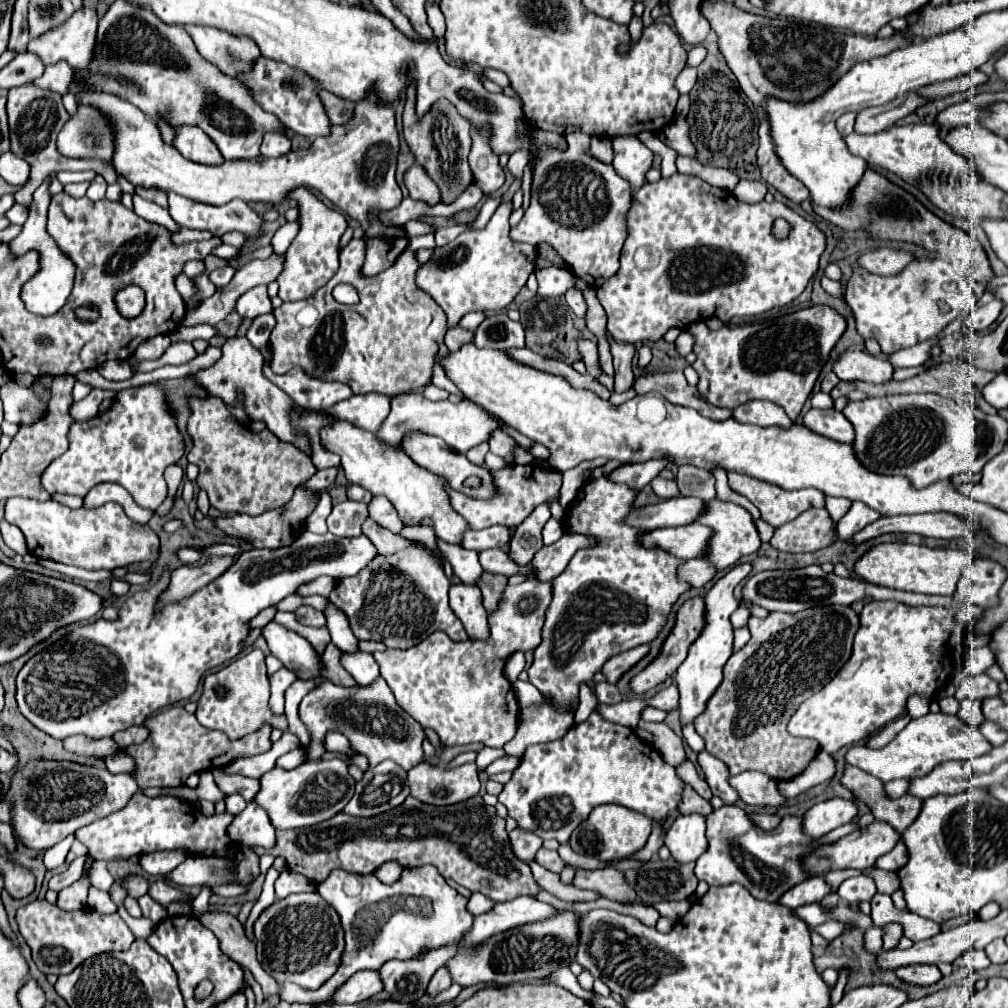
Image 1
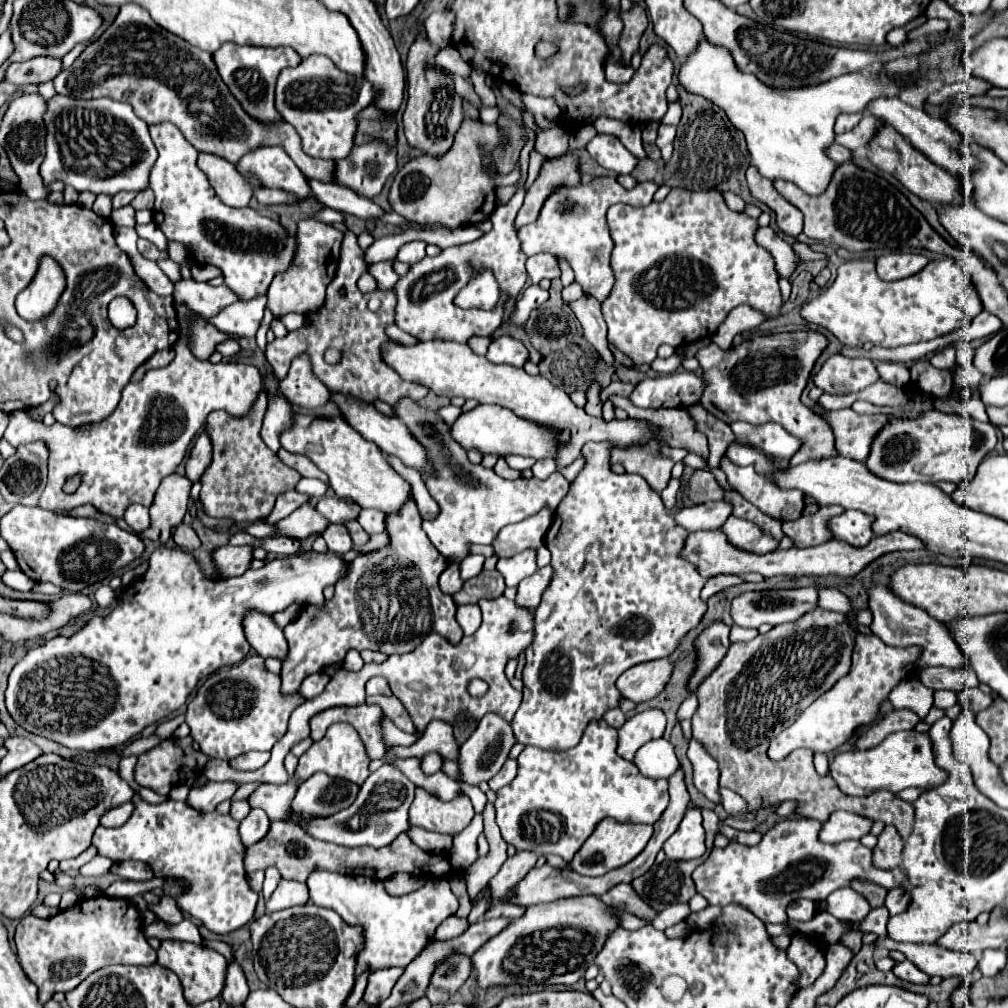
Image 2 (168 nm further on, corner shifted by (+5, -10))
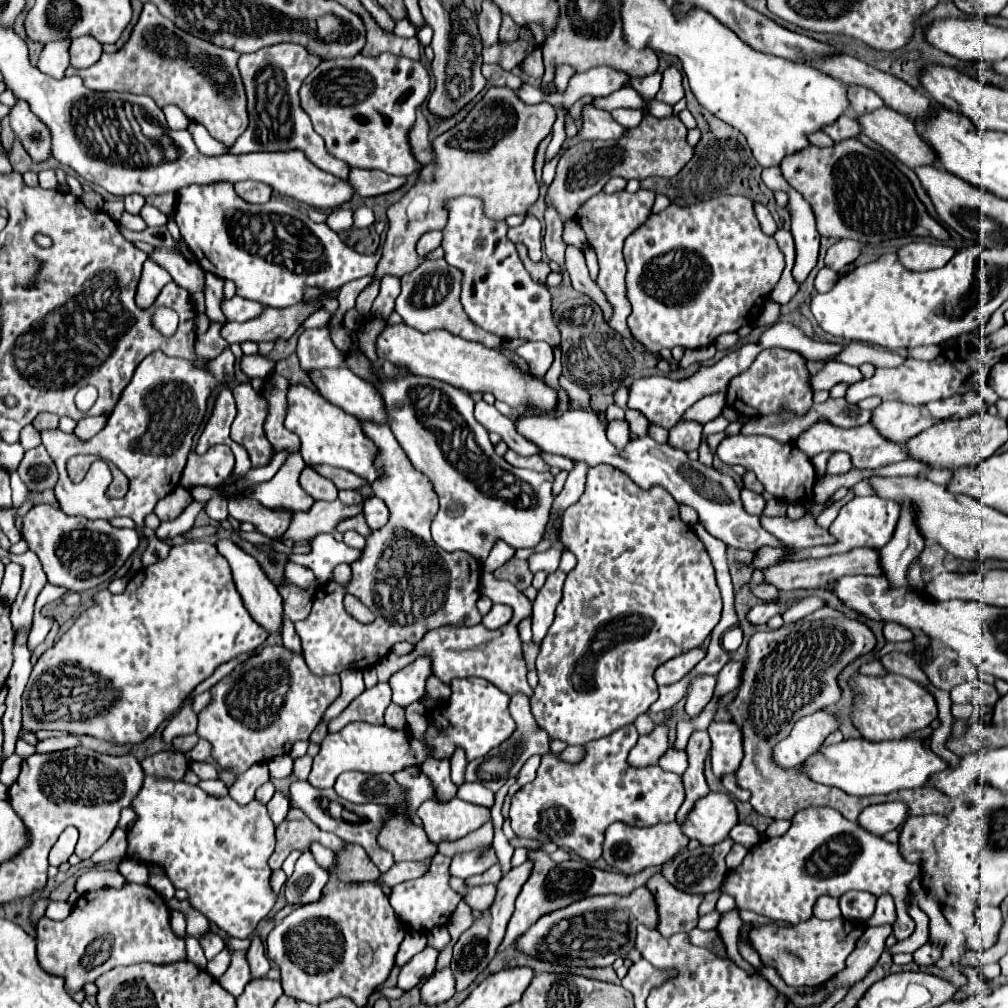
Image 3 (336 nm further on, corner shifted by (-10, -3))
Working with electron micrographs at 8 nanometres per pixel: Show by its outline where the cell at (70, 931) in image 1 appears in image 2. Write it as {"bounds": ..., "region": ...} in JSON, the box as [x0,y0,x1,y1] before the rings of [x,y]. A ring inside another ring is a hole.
{"bounds":[15,896,157,1002],"region":[[[109,896],[83,898],[49,920],[37,920],[29,914],[23,916],[15,932],[15,944],[19,964],[39,988],[41,1002],[49,1002],[55,992],[71,992],[89,974],[105,966],[149,966],[157,960],[157,952],[143,934],[143,916],[137,906],[131,900]]]}

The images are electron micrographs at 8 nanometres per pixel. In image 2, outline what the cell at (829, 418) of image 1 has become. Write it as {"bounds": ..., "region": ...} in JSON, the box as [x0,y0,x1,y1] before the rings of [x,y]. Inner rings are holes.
{"bounds":[825,408,921,462],"region":[[[845,408],[845,410],[837,410],[837,412],[827,412],[825,414],[825,420],[829,420],[831,428],[833,428],[833,434],[835,434],[835,448],[839,450],[841,456],[847,456],[847,458],[853,458],[853,460],[859,460],[859,462],[865,462],[867,456],[869,456],[869,448],[875,440],[875,436],[895,418],[919,418],[921,412],[893,412],[893,414],[857,414],[853,412],[851,408]]]}

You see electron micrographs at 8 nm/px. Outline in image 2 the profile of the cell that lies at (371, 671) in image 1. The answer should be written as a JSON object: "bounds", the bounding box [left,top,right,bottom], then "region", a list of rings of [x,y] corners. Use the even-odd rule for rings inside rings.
{"bounds":[367,678,393,696],"region":[[[371,678],[367,682],[367,694],[369,696],[375,696],[375,694],[381,694],[381,696],[393,696],[391,688],[389,688],[389,682],[385,678]]]}

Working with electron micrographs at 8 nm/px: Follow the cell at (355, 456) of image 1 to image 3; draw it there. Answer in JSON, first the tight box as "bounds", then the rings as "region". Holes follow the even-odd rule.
{"bounds":[286,385,384,485],"region":[[[292,385],[288,391],[288,413],[286,413],[286,427],[288,431],[300,437],[300,453],[310,463],[326,463],[332,467],[348,469],[362,477],[368,485],[376,483],[384,477],[384,469],[376,467],[378,449],[366,433],[362,433],[362,421],[354,415],[348,415],[340,407],[332,405],[320,393],[310,391],[304,385]]]}

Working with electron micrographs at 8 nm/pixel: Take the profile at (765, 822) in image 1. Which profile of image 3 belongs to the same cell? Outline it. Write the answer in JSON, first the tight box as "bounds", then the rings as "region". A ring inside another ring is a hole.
{"bounds":[730,823,762,849],"region":[[[738,823],[738,825],[730,831],[730,837],[734,839],[734,843],[744,845],[746,849],[750,849],[752,845],[756,845],[756,843],[762,839],[760,833],[758,833],[752,825],[748,825],[748,823]]]}

